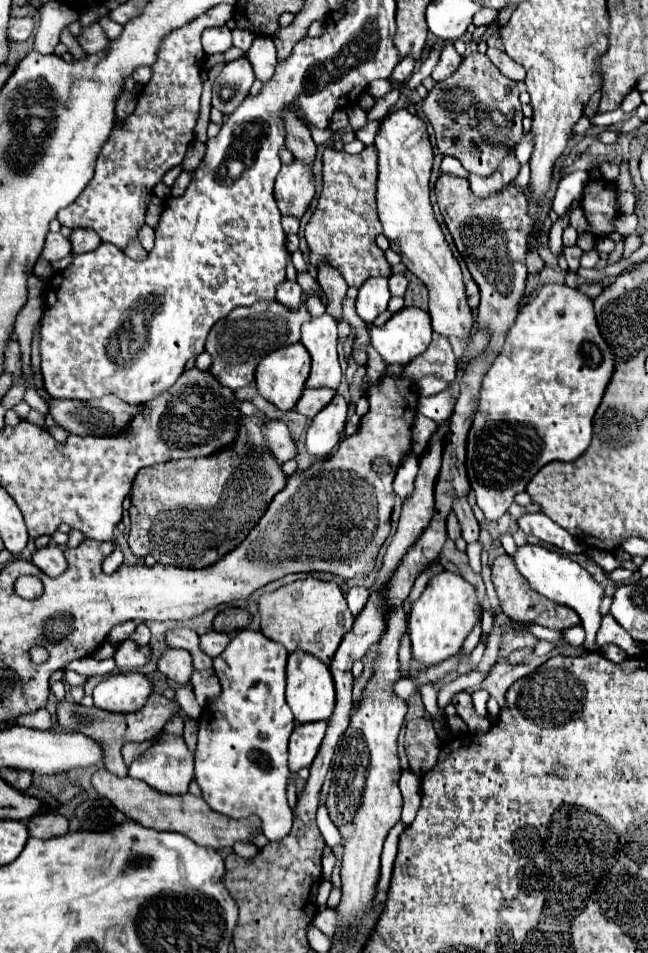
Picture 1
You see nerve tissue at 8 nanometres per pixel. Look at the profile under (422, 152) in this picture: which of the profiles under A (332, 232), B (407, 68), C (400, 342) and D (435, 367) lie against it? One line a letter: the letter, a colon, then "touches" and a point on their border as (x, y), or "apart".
A: touches (375, 188)
B: apart
C: touches (430, 321)
D: touches (440, 334)

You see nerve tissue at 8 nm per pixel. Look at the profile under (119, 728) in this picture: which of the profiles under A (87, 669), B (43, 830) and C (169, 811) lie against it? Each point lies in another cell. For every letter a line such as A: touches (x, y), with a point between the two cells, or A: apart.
A: apart
B: apart
C: touches (114, 773)

